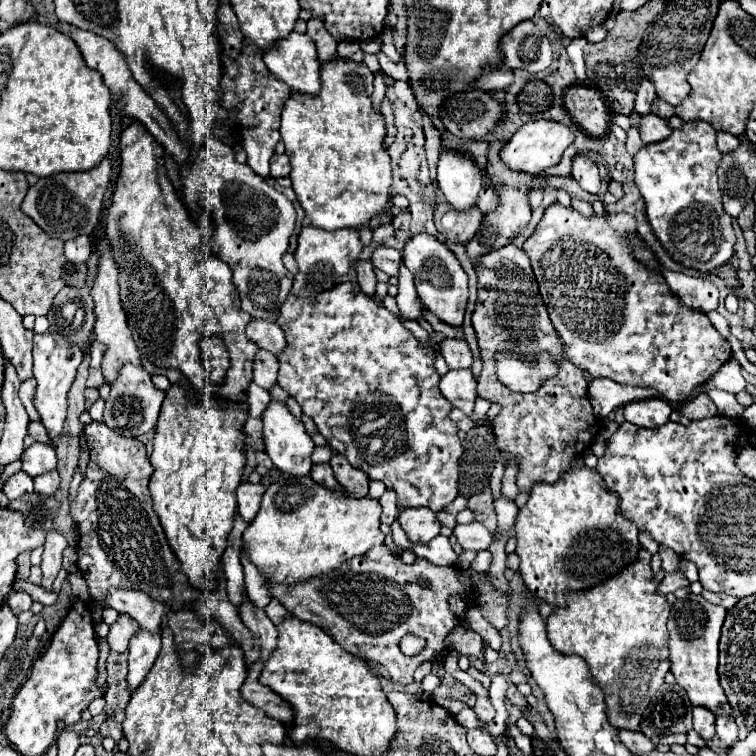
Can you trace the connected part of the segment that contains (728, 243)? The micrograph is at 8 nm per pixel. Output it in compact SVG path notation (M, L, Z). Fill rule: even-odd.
M702 120L684 124L680 130L674 130L668 140L660 144L642 146L642 150L634 156L634 180L646 202L646 214L654 234L676 262L698 272L712 272L730 262L736 244L732 218L724 212L718 186L716 170L720 160L722 154L716 148L716 130Z

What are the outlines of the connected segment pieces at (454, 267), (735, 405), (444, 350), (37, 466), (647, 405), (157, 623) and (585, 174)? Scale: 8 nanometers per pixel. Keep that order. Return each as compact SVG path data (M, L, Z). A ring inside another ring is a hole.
M418 234L410 238L410 242L406 244L402 252L402 262L414 274L416 290L422 304L432 314L436 314L442 322L450 326L462 326L466 304L468 304L468 274L462 270L454 252L450 252L448 246L440 242L436 236Z
M712 388L712 390L708 390L708 396L714 400L714 404L718 406L722 416L742 418L744 406L736 400L736 396L732 392L726 392L726 390L720 390L720 388Z
M444 338L440 342L440 354L444 356L450 370L470 368L472 366L472 354L470 354L470 348L468 348L466 340Z
M34 442L24 454L22 454L22 470L30 476L40 476L44 472L52 472L58 468L58 456L56 450L50 444L38 444Z
M648 398L648 400L636 400L624 406L624 418L636 426L644 428L656 428L670 420L672 406L662 398Z
M110 590L108 606L116 608L118 612L126 612L148 632L160 632L162 616L167 612L163 603L136 590Z
M580 154L574 156L574 160L572 160L572 178L586 192L592 192L592 194L598 194L598 186L602 186L602 180L600 180L596 164L590 158L580 156Z

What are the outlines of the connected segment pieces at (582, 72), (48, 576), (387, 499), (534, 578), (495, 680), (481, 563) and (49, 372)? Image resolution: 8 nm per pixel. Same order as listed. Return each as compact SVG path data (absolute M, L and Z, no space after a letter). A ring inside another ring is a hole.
M585 37L576 38L567 46L566 51L572 60L573 69L579 81L585 82L588 77L583 57L583 48L587 44Z
M50 530L46 536L46 544L44 544L44 554L42 554L42 572L44 572L44 580L42 586L46 590L52 588L52 582L56 578L56 574L62 568L62 552L68 546L66 536L60 530Z
M386 490L384 496L380 498L380 504L382 504L382 522L384 524L392 524L398 516L398 510L396 510L396 494L392 490Z
M572 468L554 484L536 484L526 506L518 512L514 534L518 538L516 554L520 556L520 574L526 588L538 600L544 600L554 608L562 608L566 604L566 592L590 590L596 584L616 576L632 562L636 562L640 552L636 526L628 524L628 520L620 514L618 496L610 492L598 472L590 468Z
M494 674L494 676L492 676L492 686L490 686L490 700L492 700L492 696L494 696L494 698L502 698L502 702L504 702L508 684L510 684L510 682L508 682L508 676L506 676L506 674Z
M480 550L470 566L474 570L490 570L490 564L492 564L492 552L490 550Z
M44 332L34 336L34 378L38 382L34 392L34 406L40 414L40 422L48 430L48 438L56 440L62 434L62 424L66 418L66 394L76 378L76 368L80 366L84 354L76 344L70 344L58 332Z

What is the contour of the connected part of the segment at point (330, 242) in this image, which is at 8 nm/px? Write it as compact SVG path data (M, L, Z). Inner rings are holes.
M304 226L298 236L298 248L294 258L298 262L298 272L294 274L294 284L290 294L300 298L316 298L320 292L326 292L334 286L334 282L344 276L358 260L362 252L362 242L358 232L354 230L340 230L340 232L324 232L314 226Z

